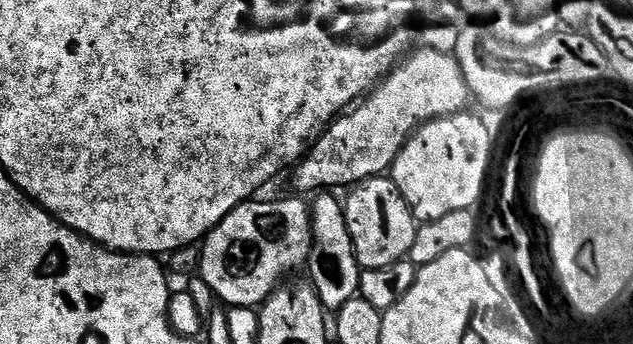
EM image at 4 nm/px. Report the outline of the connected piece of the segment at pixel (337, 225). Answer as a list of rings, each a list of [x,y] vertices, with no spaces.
[[[319,192],[310,199],[311,211],[311,251],[305,267],[306,277],[315,287],[317,296],[328,311],[338,312],[349,299],[359,293],[360,265],[349,236],[349,226],[345,224],[343,202],[335,199],[331,192]]]

